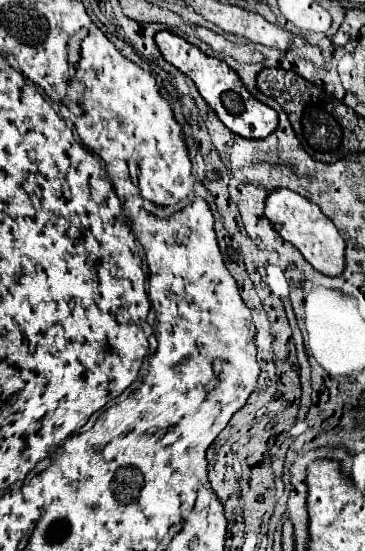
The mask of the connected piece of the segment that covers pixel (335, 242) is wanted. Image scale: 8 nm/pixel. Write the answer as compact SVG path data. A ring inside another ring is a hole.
M273 190L265 200L265 216L273 224L273 230L287 242L291 242L303 258L319 272L327 276L339 276L343 272L345 240L339 236L335 224L321 212L319 206L291 190Z

